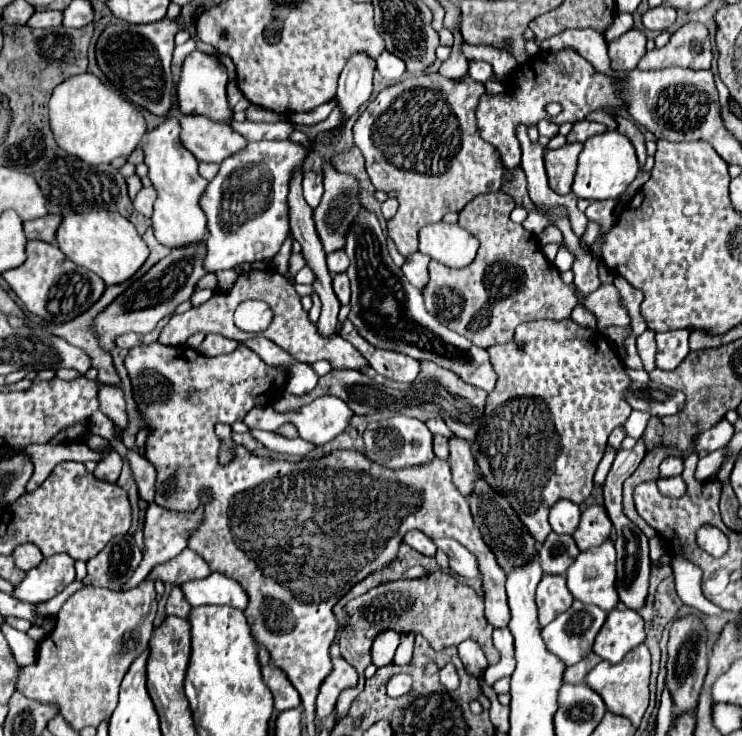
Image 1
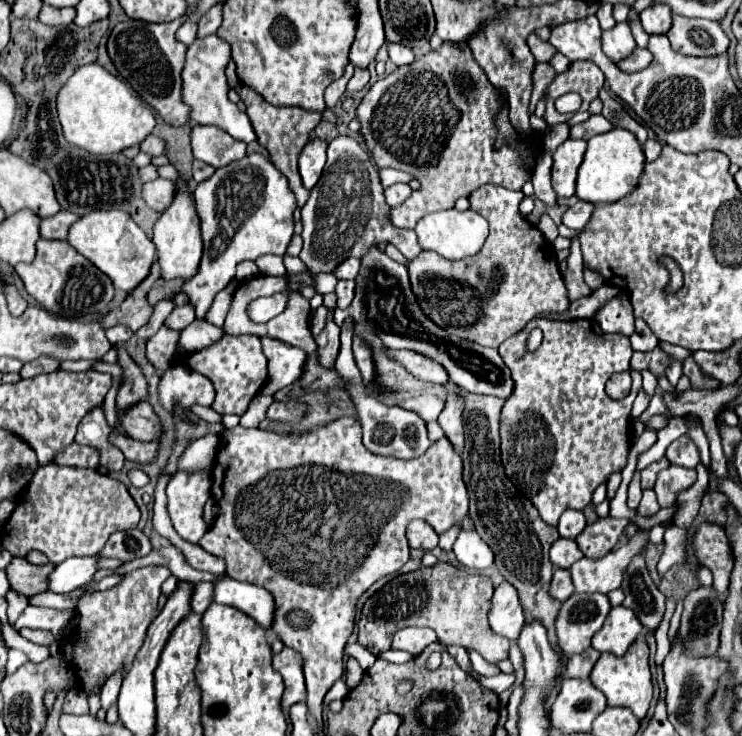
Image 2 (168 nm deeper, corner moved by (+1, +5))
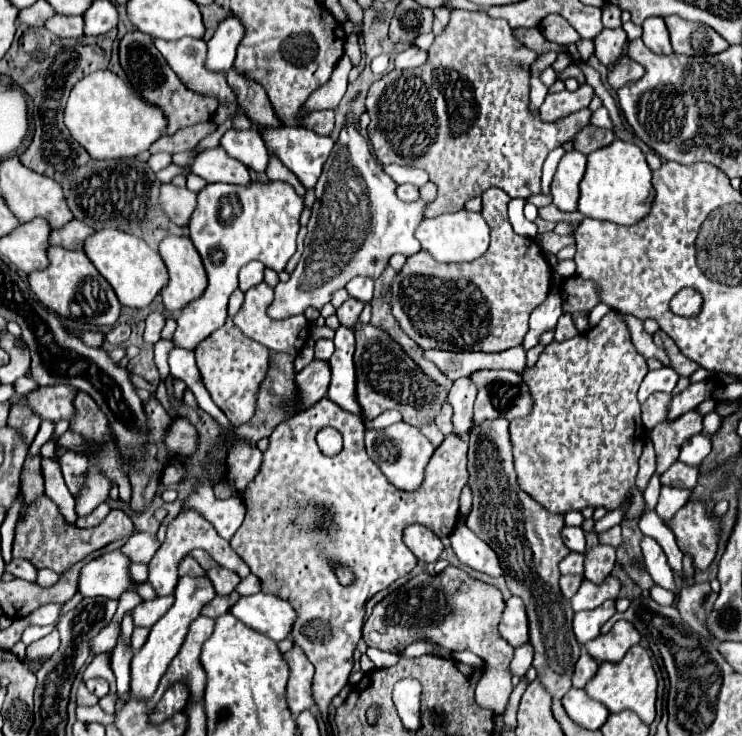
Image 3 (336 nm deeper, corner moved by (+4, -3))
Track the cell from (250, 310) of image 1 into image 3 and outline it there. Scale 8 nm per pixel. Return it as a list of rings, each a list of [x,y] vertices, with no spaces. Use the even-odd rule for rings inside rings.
[[[348,114],[348,122],[340,132],[340,138],[334,144],[334,152],[324,164],[324,172],[316,184],[316,202],[312,206],[312,216],[308,222],[308,234],[304,240],[304,252],[302,258],[292,272],[288,282],[278,282],[274,288],[276,298],[270,304],[268,312],[272,318],[288,318],[296,314],[304,314],[306,308],[316,308],[322,310],[332,300],[332,292],[344,288],[352,278],[356,276],[368,276],[368,278],[378,278],[386,266],[392,254],[400,252],[404,256],[412,256],[420,250],[420,242],[414,236],[414,230],[424,218],[426,212],[426,202],[402,202],[396,196],[396,182],[384,172],[382,164],[376,162],[376,156],[372,154],[370,142],[360,134],[360,128],[352,116]]]

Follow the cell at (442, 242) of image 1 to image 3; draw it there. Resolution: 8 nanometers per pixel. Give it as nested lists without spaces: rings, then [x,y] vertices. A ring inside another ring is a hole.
[[[462,210],[436,218],[424,218],[416,228],[416,238],[420,240],[422,248],[428,250],[438,262],[472,262],[488,250],[490,226],[486,224],[480,212]]]

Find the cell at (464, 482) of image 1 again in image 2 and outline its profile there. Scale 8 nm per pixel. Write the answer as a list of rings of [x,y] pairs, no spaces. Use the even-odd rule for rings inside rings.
[[[455,394],[447,396],[445,410],[439,416],[439,426],[443,428],[447,440],[453,444],[455,452],[463,452],[465,448],[465,434],[463,434],[463,416],[461,416],[461,400],[455,398]]]

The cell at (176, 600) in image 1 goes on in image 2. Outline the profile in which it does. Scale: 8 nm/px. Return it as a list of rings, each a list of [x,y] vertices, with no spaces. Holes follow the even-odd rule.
[[[197,582],[193,584],[193,592],[191,592],[191,612],[195,614],[203,614],[207,610],[207,606],[211,604],[213,596],[213,588],[211,582]]]

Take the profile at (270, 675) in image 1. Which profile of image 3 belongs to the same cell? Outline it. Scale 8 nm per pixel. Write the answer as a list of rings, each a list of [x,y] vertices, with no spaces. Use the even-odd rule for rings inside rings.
[[[294,646],[284,654],[284,660],[290,664],[290,680],[288,680],[288,706],[294,716],[304,710],[310,710],[316,702],[312,696],[312,676],[314,666],[306,658],[300,646]]]

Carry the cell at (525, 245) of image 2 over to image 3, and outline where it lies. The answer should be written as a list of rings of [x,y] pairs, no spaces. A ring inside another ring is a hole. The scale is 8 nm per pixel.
[[[490,188],[482,194],[482,202],[482,216],[492,228],[490,248],[484,256],[464,264],[442,264],[420,250],[406,260],[392,282],[392,314],[422,350],[502,352],[520,346],[532,310],[548,296],[550,264],[534,240],[516,236],[512,230],[506,212],[510,196],[500,188]],[[496,306],[502,310],[492,310]]]

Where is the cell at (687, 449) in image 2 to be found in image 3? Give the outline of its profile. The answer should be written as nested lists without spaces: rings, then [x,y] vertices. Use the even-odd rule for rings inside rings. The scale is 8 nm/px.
[[[696,434],[682,444],[680,460],[690,466],[698,466],[710,454],[710,438],[704,434]]]

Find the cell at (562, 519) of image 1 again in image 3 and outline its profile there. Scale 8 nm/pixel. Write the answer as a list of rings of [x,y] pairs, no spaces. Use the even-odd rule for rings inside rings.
[[[566,526],[566,528],[562,530],[562,540],[564,540],[564,544],[566,544],[572,552],[580,552],[580,554],[584,554],[584,550],[586,550],[586,540],[584,540],[584,532],[582,532],[582,528]]]

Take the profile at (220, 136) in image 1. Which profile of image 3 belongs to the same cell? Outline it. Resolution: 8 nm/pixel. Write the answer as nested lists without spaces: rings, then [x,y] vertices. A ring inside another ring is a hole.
[[[216,146],[212,150],[204,150],[196,156],[192,164],[192,172],[206,182],[226,182],[226,184],[238,184],[248,186],[252,182],[248,168],[226,154],[222,146]]]

